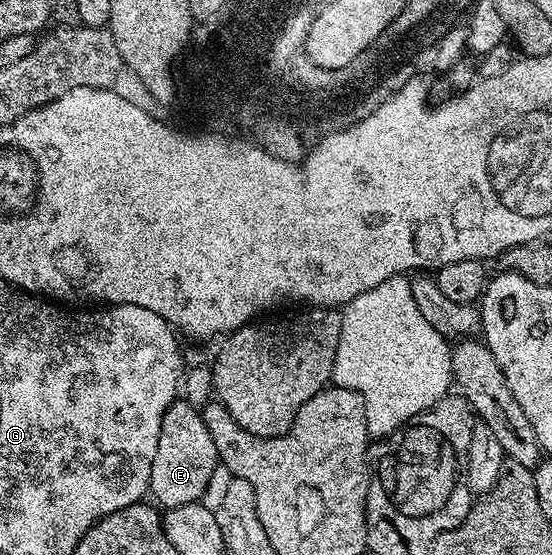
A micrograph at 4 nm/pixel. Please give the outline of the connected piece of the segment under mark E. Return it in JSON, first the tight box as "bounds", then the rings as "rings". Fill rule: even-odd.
{"bounds":[150,400,219,509],"rings":[[[184,400],[174,401],[172,406],[165,411],[163,426],[160,427],[159,445],[151,468],[150,495],[154,495],[158,500],[156,500],[156,503],[158,505],[163,504],[162,507],[166,509],[196,503],[204,497],[202,494],[206,490],[215,468],[218,468],[218,466],[219,461],[214,439],[211,438],[210,431],[207,430],[200,413]]]}

